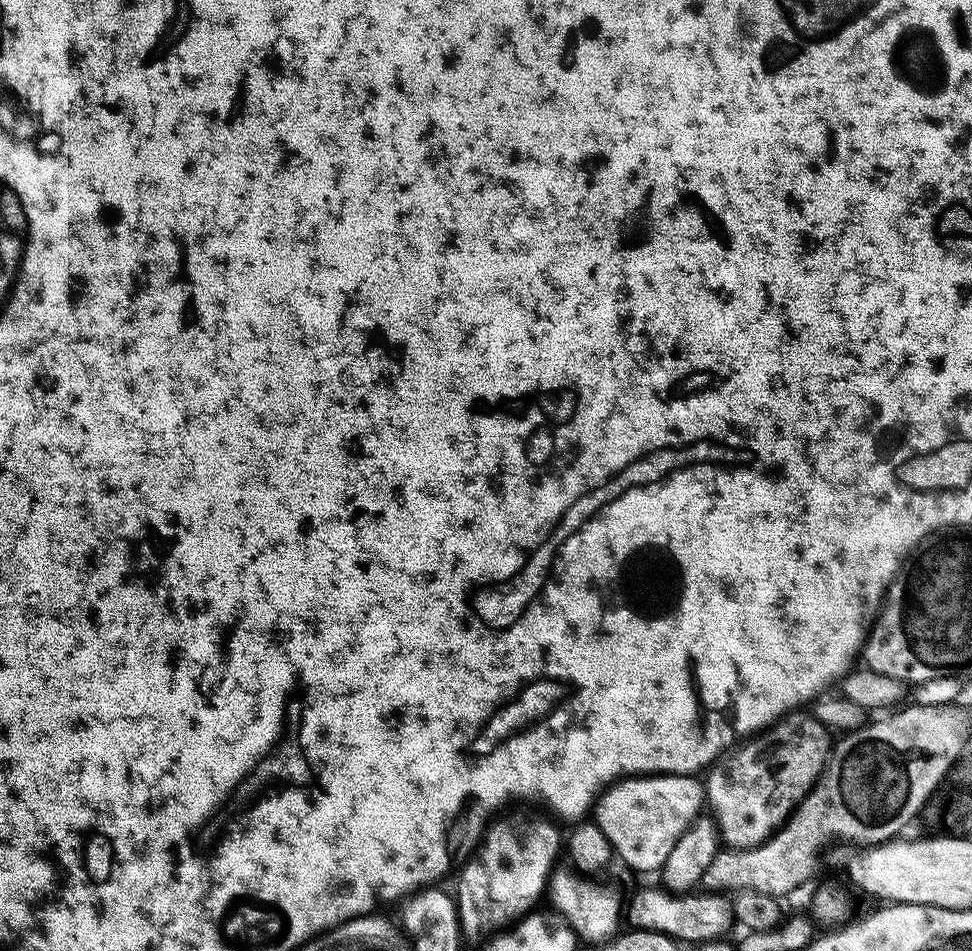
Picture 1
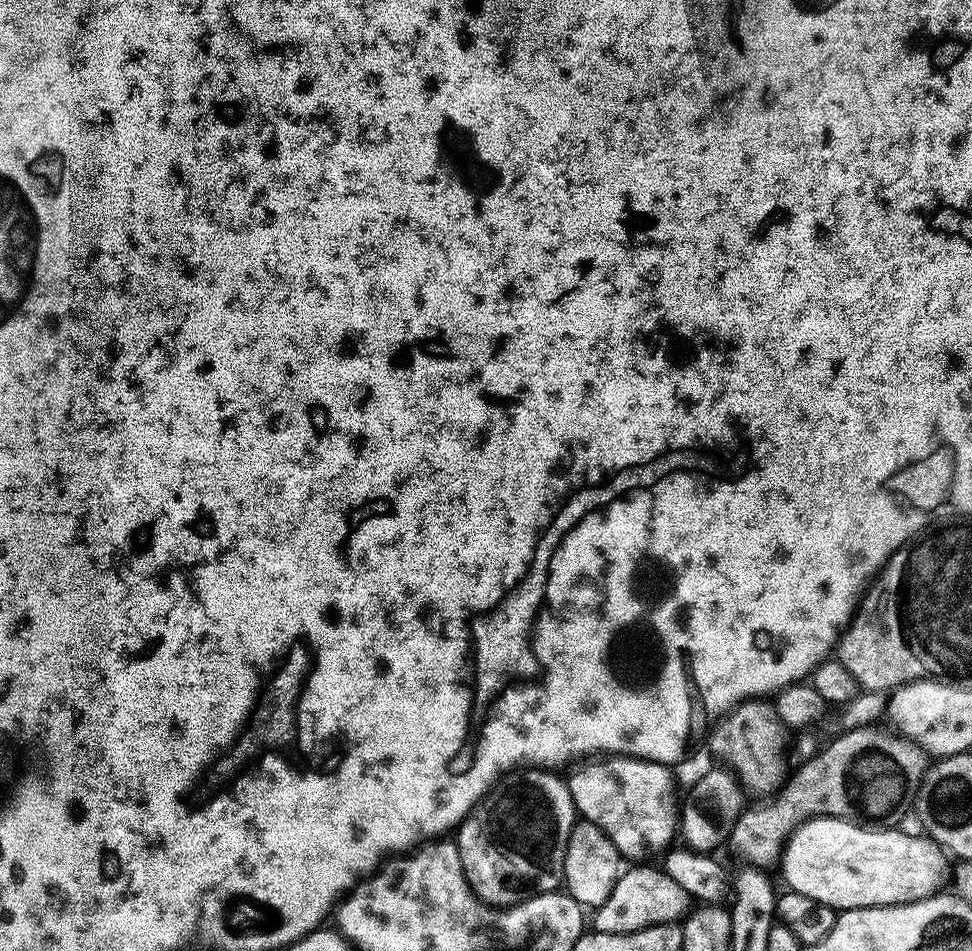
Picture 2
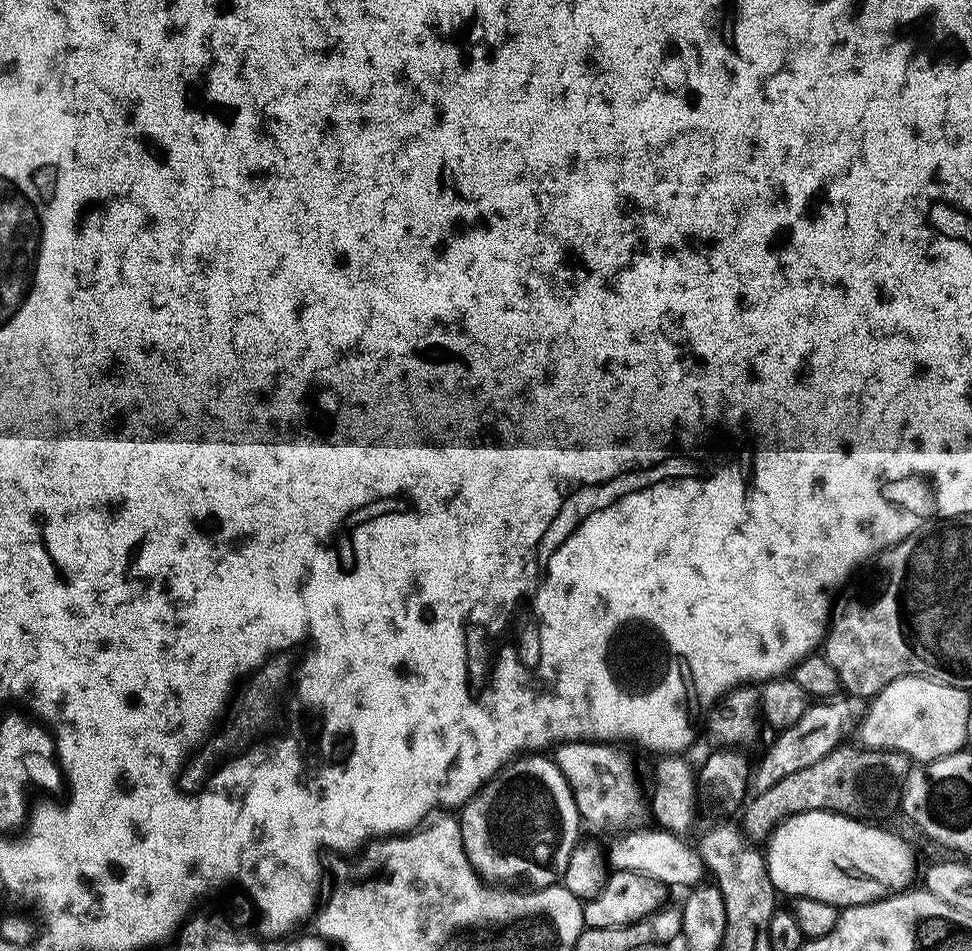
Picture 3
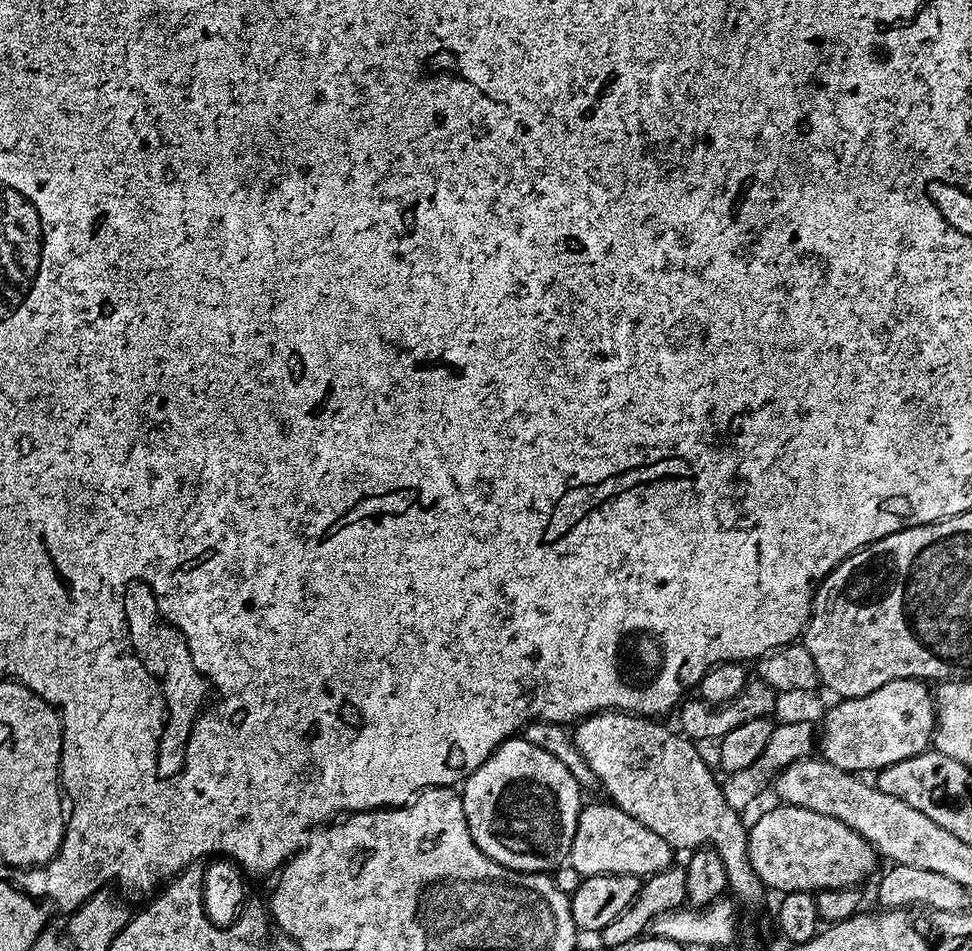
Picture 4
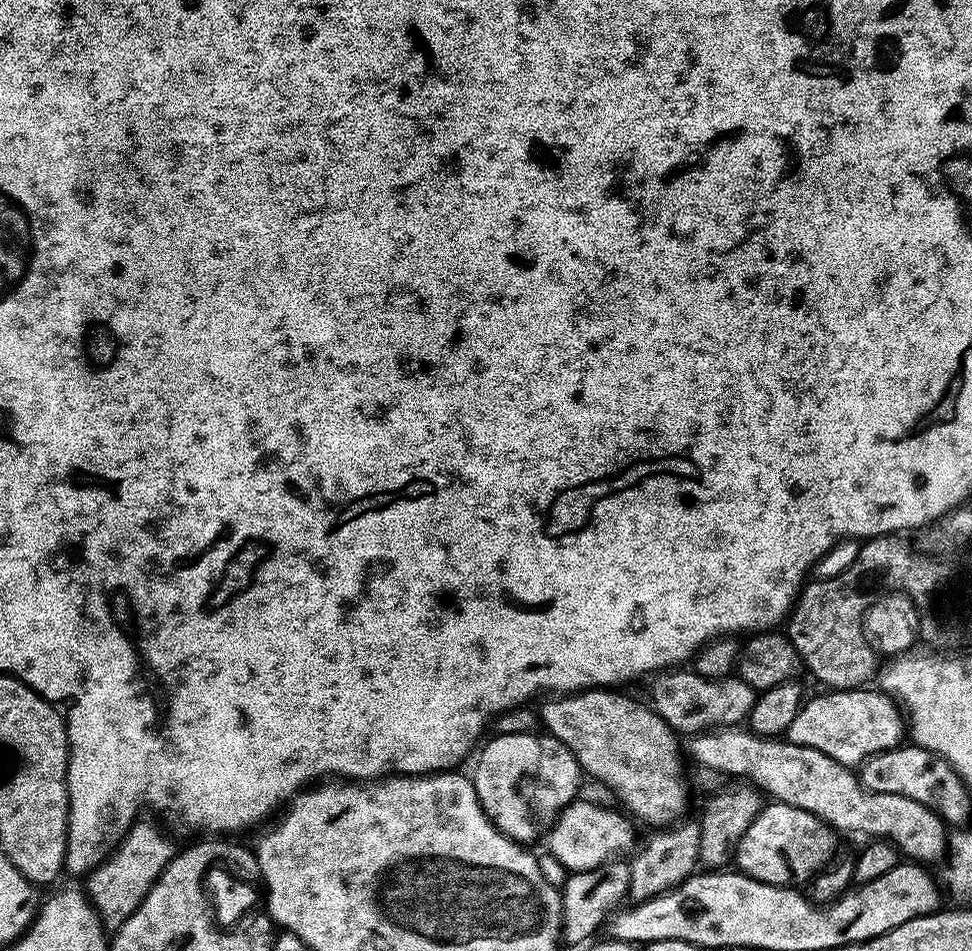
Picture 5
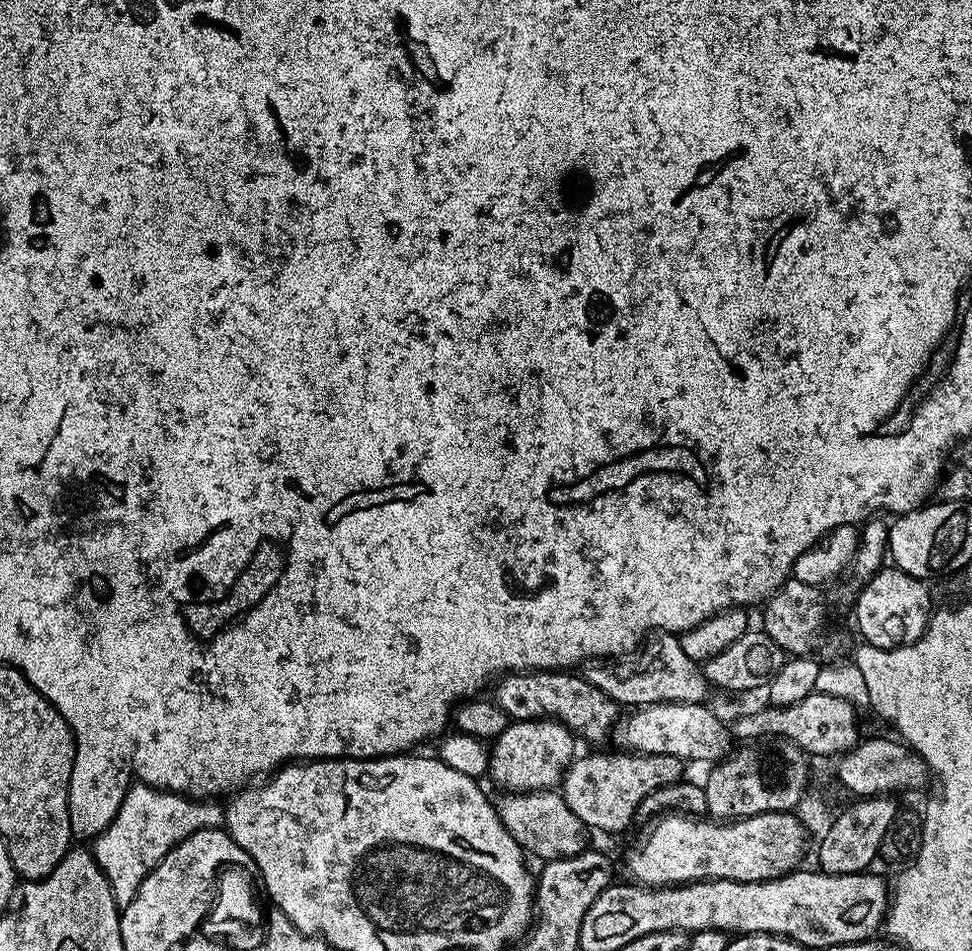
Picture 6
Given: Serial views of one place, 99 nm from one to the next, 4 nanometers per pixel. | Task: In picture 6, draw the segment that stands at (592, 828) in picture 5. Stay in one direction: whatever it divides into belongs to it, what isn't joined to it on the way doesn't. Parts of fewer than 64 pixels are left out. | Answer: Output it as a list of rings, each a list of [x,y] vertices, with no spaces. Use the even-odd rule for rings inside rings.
[[[545,790],[543,792],[518,792],[515,794],[501,795],[501,800],[495,801],[496,812],[500,815],[500,821],[506,826],[506,830],[514,837],[524,849],[525,853],[541,856],[541,861],[558,860],[562,856],[577,856],[585,851],[584,833],[586,827],[577,818],[573,810],[566,804],[561,793],[556,790]]]

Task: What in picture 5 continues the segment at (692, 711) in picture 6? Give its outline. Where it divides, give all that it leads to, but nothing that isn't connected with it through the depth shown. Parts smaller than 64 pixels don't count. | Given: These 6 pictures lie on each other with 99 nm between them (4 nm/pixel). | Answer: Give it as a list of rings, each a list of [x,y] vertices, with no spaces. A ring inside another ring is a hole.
[[[740,726],[730,728],[715,727],[707,732],[698,732],[691,737],[686,744],[686,752],[693,757],[695,763],[708,766],[718,774],[724,772],[728,778],[743,778],[759,788],[761,793],[768,792],[773,801],[781,804],[789,804],[798,810],[806,810],[814,814],[819,820],[824,821],[829,828],[844,832],[865,832],[868,838],[889,840],[895,844],[901,853],[912,862],[928,862],[924,860],[936,860],[945,855],[950,844],[949,833],[946,825],[935,812],[930,811],[922,802],[914,802],[914,798],[906,798],[902,794],[886,794],[885,792],[871,792],[860,785],[859,775],[853,769],[844,764],[834,762],[834,758],[826,758],[822,750],[814,750],[810,746],[798,746],[789,744],[784,738],[769,738],[761,736],[751,730],[745,730]]]

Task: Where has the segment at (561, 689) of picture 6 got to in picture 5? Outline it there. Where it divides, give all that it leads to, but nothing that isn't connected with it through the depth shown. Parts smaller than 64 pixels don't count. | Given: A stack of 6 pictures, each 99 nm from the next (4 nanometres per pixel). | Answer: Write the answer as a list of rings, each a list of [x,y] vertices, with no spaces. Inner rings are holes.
[[[585,688],[582,692],[556,694],[545,700],[548,701],[538,708],[543,731],[558,737],[568,747],[580,764],[581,773],[588,775],[589,772],[594,779],[613,788],[617,798],[629,808],[627,811],[637,821],[640,819],[648,824],[659,825],[664,822],[659,820],[667,816],[680,818],[687,813],[684,811],[688,808],[690,789],[685,780],[686,764],[680,761],[682,744],[676,741],[679,740],[677,733],[656,713],[655,708],[647,703],[639,704],[634,697],[627,696],[624,690],[612,688]]]

